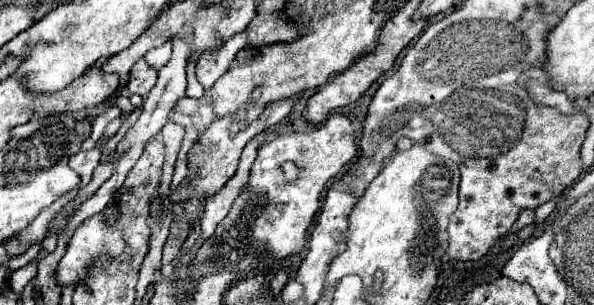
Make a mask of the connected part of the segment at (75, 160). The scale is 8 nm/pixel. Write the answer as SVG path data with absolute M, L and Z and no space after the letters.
M90 149L90 151L78 151L70 159L70 167L80 175L78 187L86 187L90 183L90 175L94 175L94 167L98 167L100 161L100 149Z

